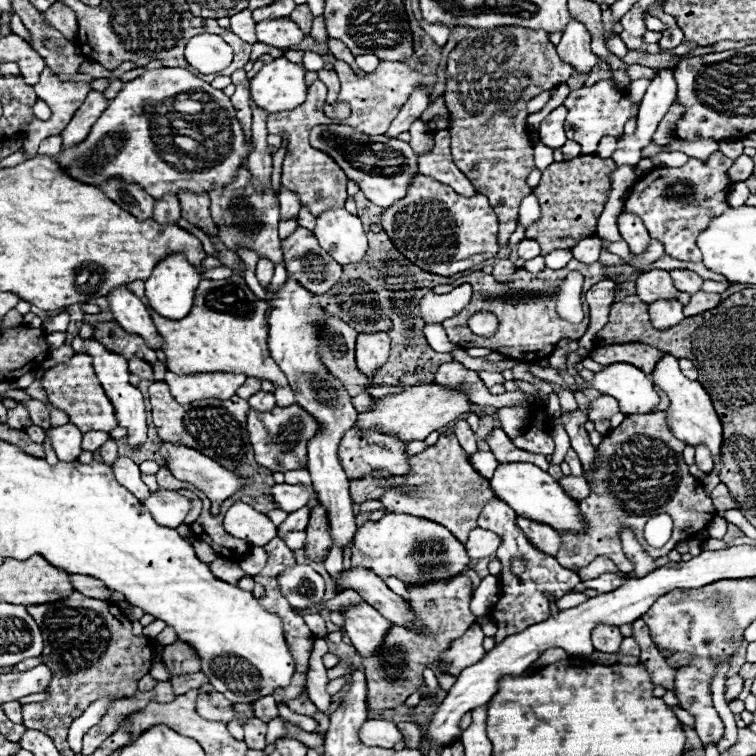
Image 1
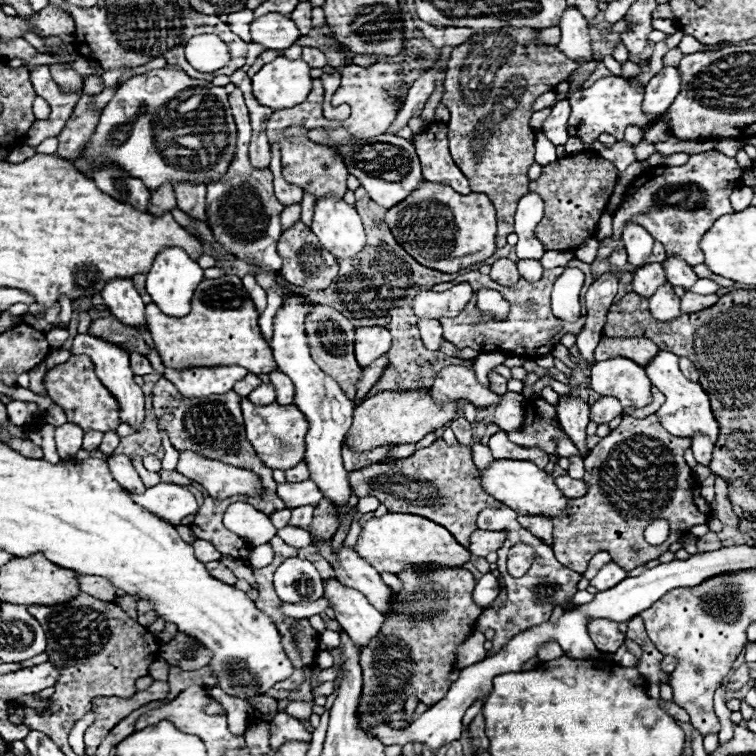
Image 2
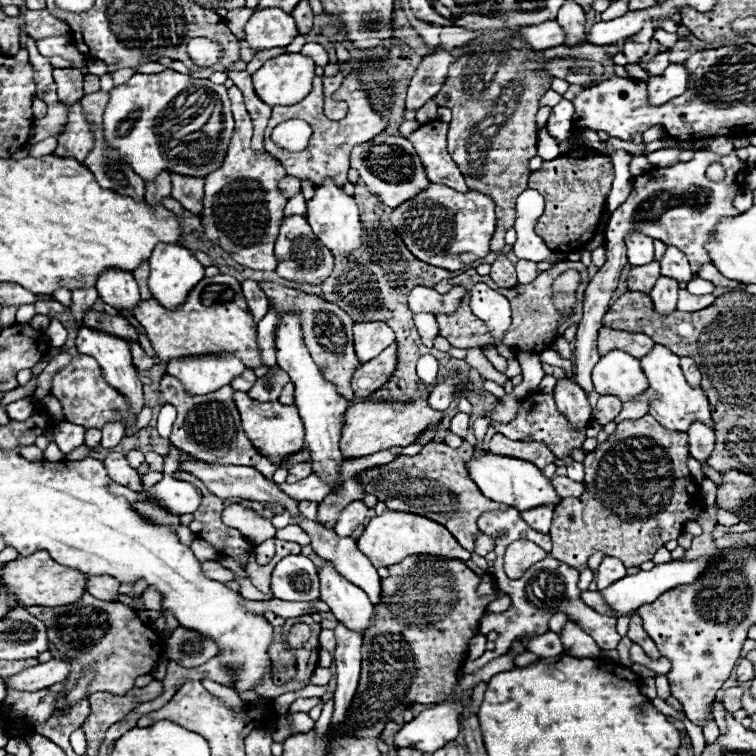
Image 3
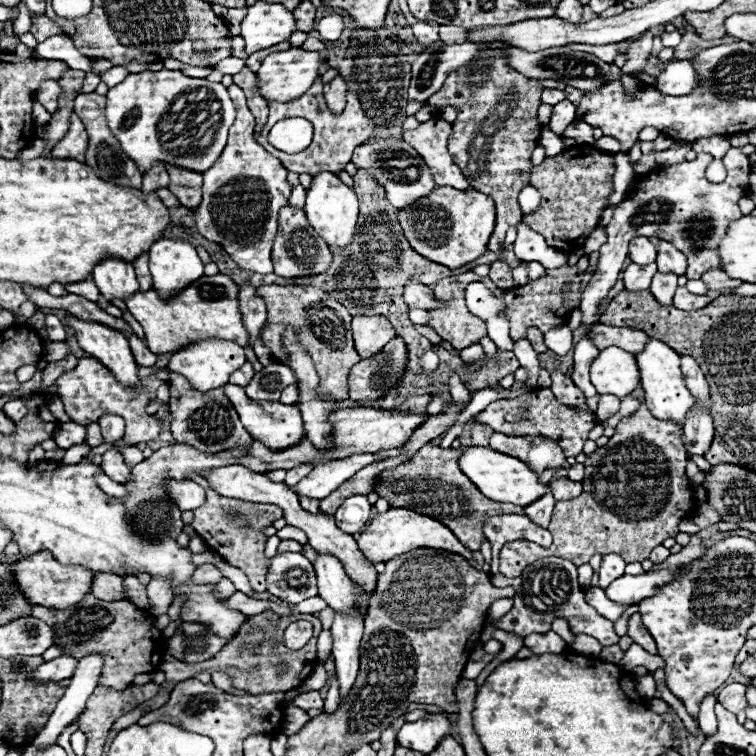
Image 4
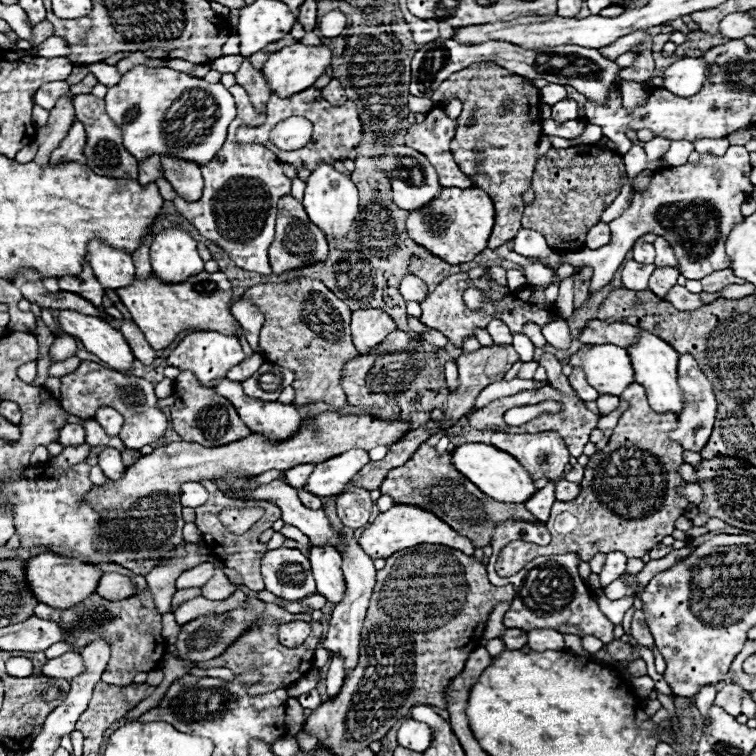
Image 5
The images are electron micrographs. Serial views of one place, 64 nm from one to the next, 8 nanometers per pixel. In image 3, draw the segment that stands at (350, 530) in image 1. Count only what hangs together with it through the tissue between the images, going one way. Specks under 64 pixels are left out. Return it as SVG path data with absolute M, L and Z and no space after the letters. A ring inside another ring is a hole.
M296 314L282 316L282 320L278 324L276 358L278 358L278 366L290 374L290 378L296 386L294 404L298 406L300 418L304 420L304 426L306 426L306 446L310 448L312 470L316 474L322 474L324 478L332 480L334 474L340 470L340 464L344 460L340 454L340 448L338 448L338 440L340 440L340 430L344 426L344 412L348 408L348 400L344 400L336 392L336 388L324 380L318 366L312 362L312 358L304 346L300 320Z

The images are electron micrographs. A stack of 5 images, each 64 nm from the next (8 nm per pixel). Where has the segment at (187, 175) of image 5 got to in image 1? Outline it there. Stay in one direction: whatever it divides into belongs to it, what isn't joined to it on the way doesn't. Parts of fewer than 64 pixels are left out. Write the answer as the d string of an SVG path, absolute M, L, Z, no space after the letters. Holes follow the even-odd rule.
M180 192L180 208L182 208L182 216L188 218L196 228L204 230L206 234L216 236L216 226L210 218L210 202L208 202L208 194L192 194L192 192Z

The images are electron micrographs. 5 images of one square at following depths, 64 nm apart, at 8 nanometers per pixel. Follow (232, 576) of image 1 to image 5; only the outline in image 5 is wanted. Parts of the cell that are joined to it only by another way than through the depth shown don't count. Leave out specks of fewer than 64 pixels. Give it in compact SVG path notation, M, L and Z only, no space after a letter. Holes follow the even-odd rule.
M202 562L186 572L180 574L180 578L176 580L176 588L196 588L196 586L204 586L210 578L214 576L214 566L210 562Z

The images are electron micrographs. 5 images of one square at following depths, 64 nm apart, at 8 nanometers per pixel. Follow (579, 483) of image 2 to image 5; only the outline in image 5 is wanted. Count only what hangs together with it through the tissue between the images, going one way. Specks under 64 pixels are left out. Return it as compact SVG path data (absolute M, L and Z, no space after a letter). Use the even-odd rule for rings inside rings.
M558 480L558 482L556 482L556 500L568 502L568 500L576 498L578 492L580 492L580 484L566 482L566 480Z

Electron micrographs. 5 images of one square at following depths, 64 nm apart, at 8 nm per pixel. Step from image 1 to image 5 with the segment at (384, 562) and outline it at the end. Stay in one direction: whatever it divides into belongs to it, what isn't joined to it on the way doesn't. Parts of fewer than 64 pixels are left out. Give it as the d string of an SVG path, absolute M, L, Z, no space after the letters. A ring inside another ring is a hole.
M396 504L386 512L380 512L376 516L376 520L362 532L360 536L360 546L362 550L370 556L370 558L388 558L394 552L400 552L404 548L416 546L416 544L446 544L450 548L462 550L464 554L474 554L474 546L468 538L464 538L462 534L458 534L456 530L452 530L446 522L442 522L440 518L436 518L432 512L428 510L420 510L418 506L406 506L406 504Z

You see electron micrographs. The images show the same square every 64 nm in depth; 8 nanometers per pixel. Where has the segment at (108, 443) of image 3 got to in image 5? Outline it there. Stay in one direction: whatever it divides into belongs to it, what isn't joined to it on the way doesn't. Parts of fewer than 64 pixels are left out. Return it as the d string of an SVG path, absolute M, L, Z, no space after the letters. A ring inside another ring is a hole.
M108 406L98 408L96 414L94 414L94 420L100 422L100 426L102 426L108 434L112 434L112 436L116 436L116 434L120 432L122 422L124 422L124 418L122 418L114 408L108 408Z

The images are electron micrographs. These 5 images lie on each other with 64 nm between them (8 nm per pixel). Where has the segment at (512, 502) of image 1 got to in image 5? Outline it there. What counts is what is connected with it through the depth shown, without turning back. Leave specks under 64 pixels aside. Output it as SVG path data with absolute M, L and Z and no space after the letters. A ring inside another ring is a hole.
M468 442L468 444L456 446L452 452L452 464L470 482L474 482L486 496L490 496L498 502L526 502L536 492L536 488L532 484L534 480L528 476L528 472L522 468L522 464L514 456L510 456L490 444Z

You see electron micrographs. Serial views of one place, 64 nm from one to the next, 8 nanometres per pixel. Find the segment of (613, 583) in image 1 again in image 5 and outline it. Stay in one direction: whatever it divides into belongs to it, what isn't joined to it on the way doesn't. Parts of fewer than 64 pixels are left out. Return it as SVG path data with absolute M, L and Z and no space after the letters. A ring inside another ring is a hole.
M608 552L606 554L606 564L600 572L602 586L608 586L608 582L614 582L624 570L626 570L626 556L620 554L620 552Z

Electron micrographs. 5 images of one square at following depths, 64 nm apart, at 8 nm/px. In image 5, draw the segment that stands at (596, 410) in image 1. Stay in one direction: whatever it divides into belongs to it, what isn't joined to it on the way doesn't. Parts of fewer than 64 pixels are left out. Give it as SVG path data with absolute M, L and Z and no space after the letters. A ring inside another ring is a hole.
M600 394L596 400L600 414L610 414L612 410L618 408L618 402L620 402L618 396L612 396L612 394Z

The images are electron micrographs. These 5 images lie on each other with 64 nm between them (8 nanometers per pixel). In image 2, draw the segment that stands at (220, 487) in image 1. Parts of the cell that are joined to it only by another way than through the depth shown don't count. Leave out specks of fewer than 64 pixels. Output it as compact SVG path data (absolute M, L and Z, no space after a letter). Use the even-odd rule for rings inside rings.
M180 452L178 468L180 474L196 480L206 488L206 492L216 498L224 500L230 496L262 496L262 480L252 474L252 470L240 470L236 466L228 466L216 460L200 458L194 452Z

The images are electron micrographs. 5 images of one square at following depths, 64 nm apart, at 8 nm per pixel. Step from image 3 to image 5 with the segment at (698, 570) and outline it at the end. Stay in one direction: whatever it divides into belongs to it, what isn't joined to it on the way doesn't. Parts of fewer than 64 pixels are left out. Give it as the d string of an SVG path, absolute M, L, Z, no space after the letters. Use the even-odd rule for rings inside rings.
M614 580L612 584L608 584L608 586L604 588L604 594L606 594L610 600L618 600L618 598L624 598L624 596L628 596L628 594L636 596L636 592L634 592L634 586L628 586L628 584L624 584L622 580Z

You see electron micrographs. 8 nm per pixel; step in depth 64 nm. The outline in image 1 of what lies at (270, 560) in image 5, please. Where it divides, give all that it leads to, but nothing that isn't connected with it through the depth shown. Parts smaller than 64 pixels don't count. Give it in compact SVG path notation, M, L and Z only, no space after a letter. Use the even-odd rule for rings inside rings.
M294 564L280 572L278 586L284 598L294 608L306 608L322 602L324 580L308 564Z

